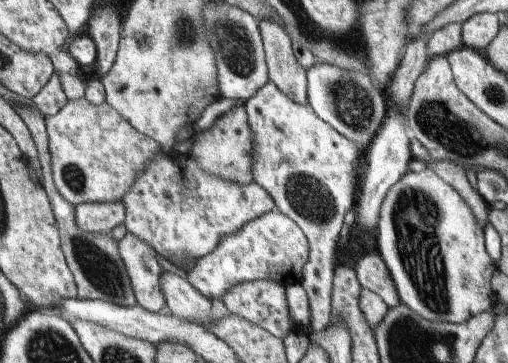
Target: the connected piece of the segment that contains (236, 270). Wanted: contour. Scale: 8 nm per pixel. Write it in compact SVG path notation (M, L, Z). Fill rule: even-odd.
M273 209L252 218L230 235L223 235L211 252L196 260L194 267L185 273L188 283L198 293L211 298L221 298L229 287L257 279L277 281L283 286L299 283L302 268L308 259L309 247L301 229L287 216Z

